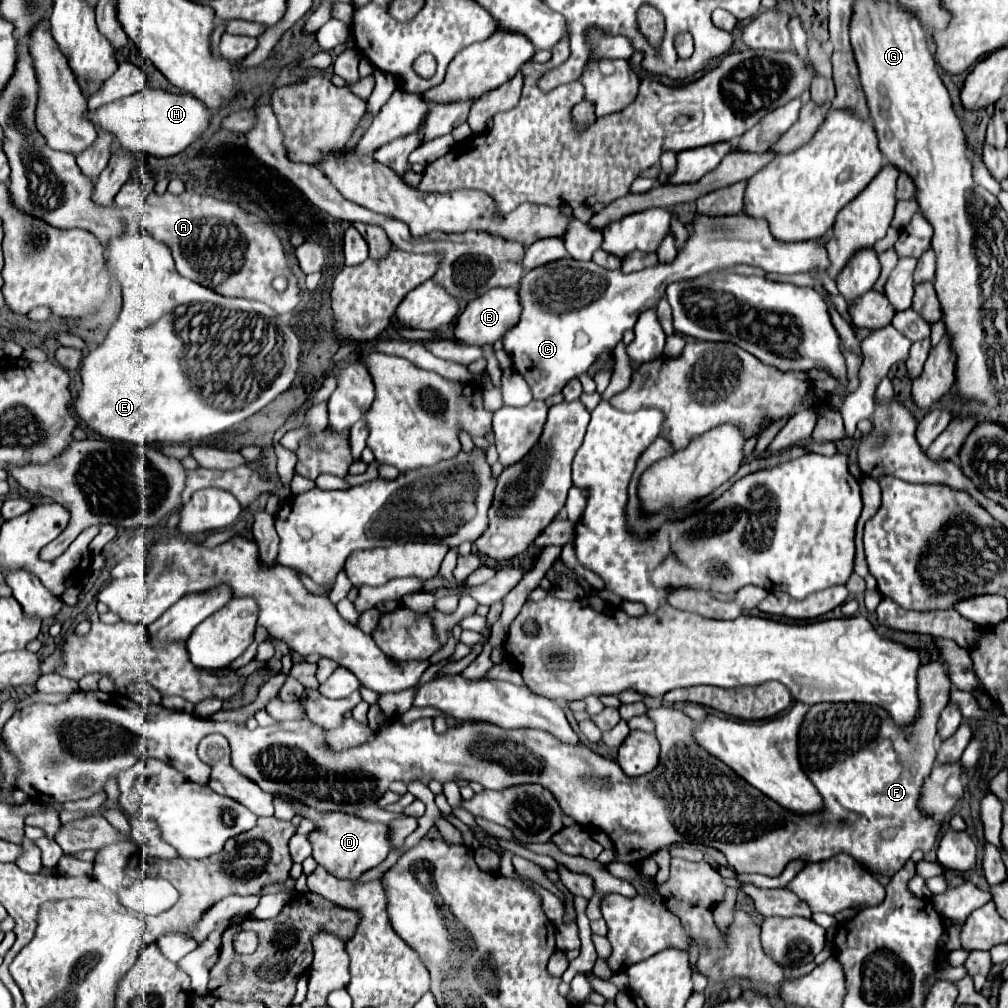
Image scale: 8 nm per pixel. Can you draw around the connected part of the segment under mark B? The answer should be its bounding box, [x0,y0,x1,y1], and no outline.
[454,285,522,345]

